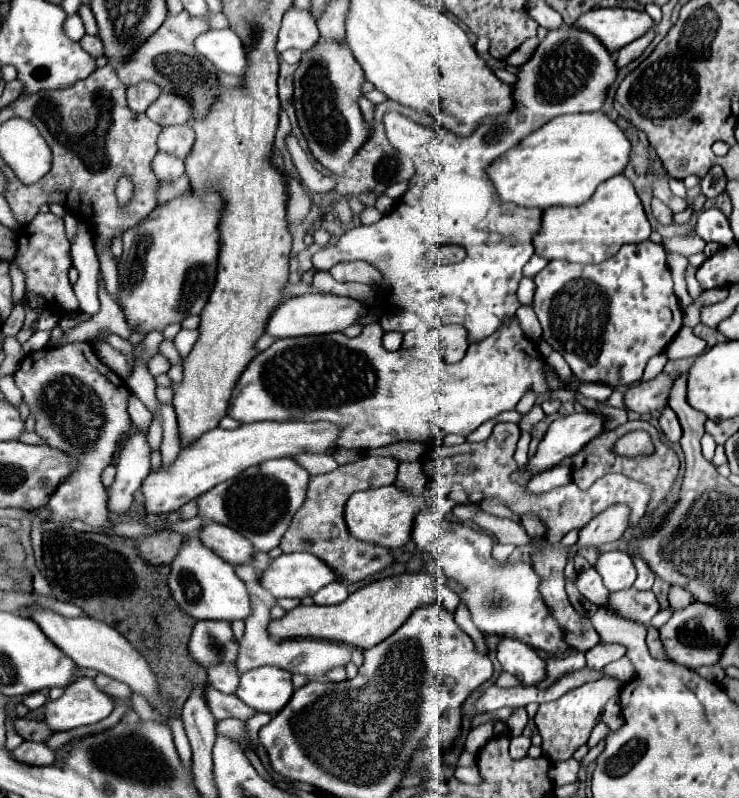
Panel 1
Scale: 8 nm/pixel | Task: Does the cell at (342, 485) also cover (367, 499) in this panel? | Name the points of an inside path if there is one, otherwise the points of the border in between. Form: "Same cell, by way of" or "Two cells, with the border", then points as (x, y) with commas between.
Two cells, with the border (392, 550), (391, 548), (369, 543), (352, 536), (344, 520), (344, 508), (350, 496), (356, 492), (395, 484)

